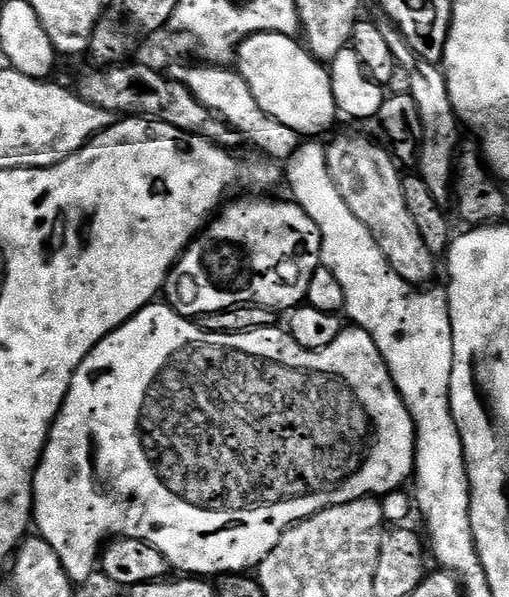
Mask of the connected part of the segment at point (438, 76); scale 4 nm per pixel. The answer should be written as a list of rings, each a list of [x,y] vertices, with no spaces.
[[[380,16],[375,21],[375,26],[377,31],[381,31],[388,47],[393,51],[399,68],[409,74],[411,98],[413,103],[417,103],[417,112],[421,115],[417,175],[425,183],[425,187],[429,187],[433,199],[437,199],[439,205],[446,206],[449,201],[449,182],[452,180],[453,166],[457,161],[455,144],[459,141],[459,129],[461,130],[461,122],[455,115],[455,108],[449,95],[447,76],[439,65],[429,63],[424,57],[417,55],[413,47],[409,47],[405,35],[401,35],[401,31],[389,18]]]

